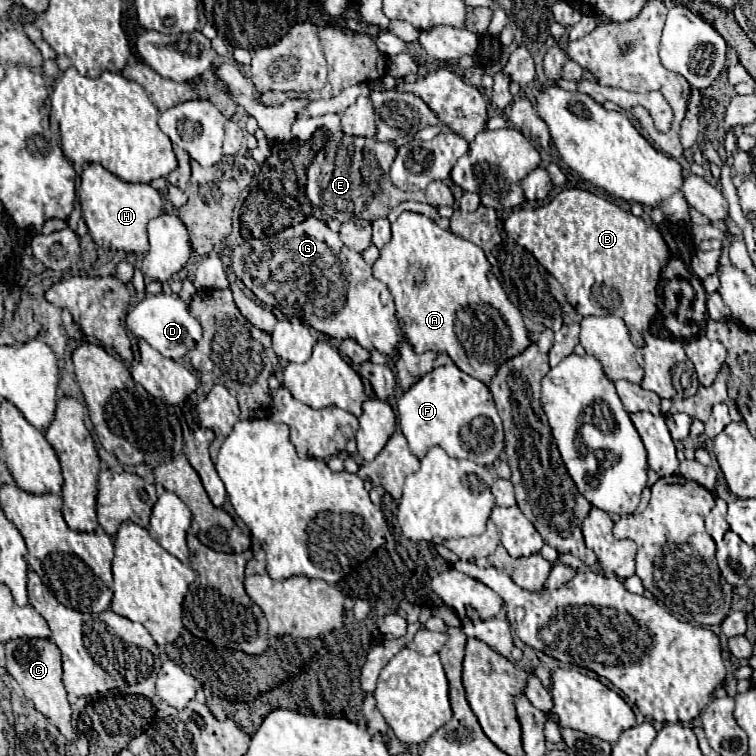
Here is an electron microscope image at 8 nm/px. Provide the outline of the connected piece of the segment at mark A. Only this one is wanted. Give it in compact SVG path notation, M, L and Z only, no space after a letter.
M401 213L391 225L393 237L381 249L381 257L373 265L373 277L383 281L395 297L397 319L403 337L413 345L415 353L437 351L447 353L453 363L471 377L489 383L495 371L511 357L531 345L521 311L507 299L499 279L491 273L491 265L481 247L441 229L435 221L419 213Z

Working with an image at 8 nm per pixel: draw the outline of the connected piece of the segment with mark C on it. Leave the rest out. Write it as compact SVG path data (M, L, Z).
M13 639L5 645L7 671L23 689L23 695L35 703L35 709L43 713L69 741L77 739L71 725L71 707L67 701L67 691L61 681L61 651L49 639Z

